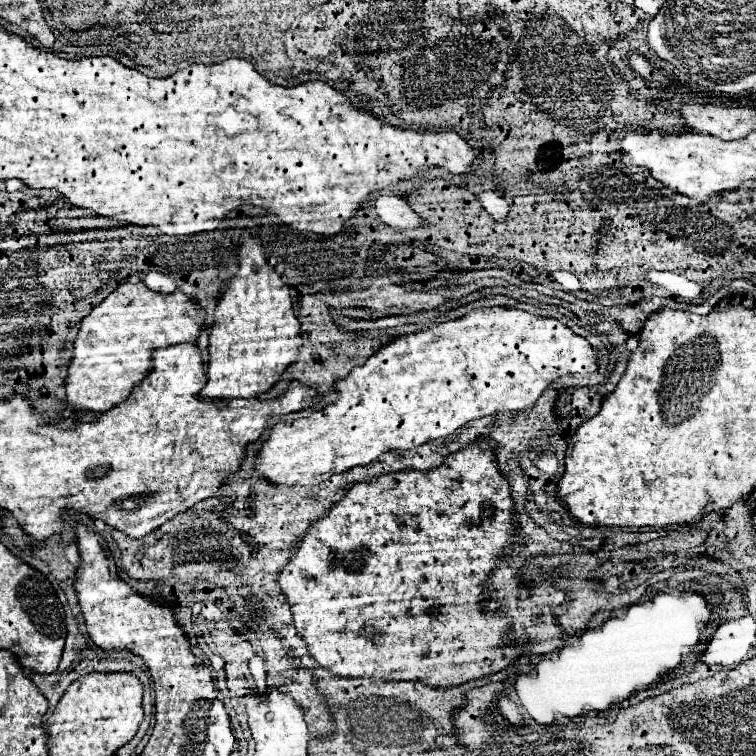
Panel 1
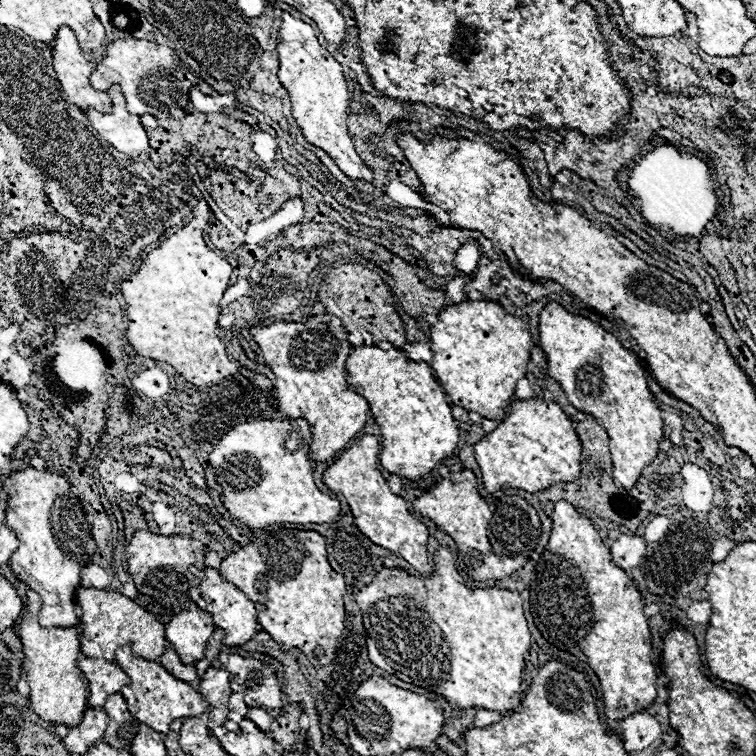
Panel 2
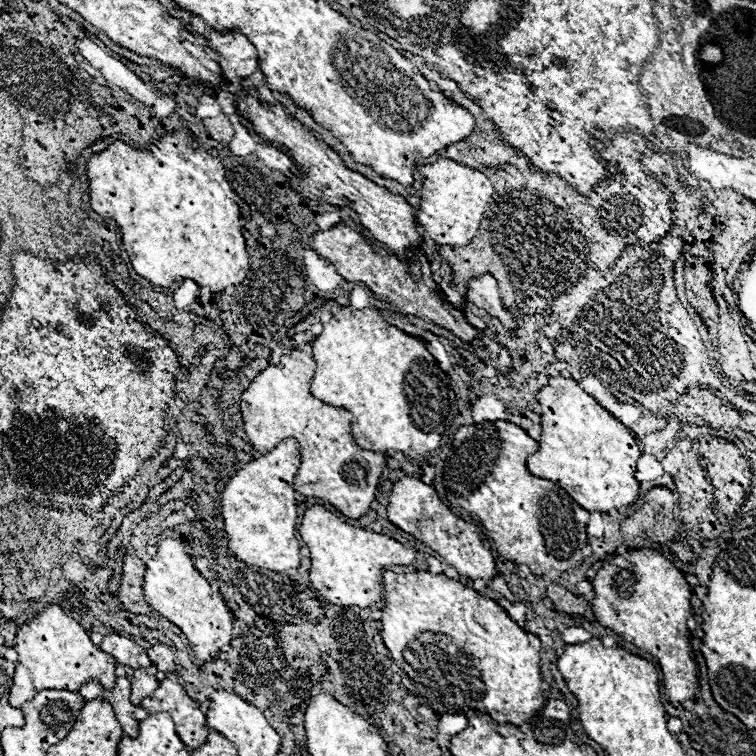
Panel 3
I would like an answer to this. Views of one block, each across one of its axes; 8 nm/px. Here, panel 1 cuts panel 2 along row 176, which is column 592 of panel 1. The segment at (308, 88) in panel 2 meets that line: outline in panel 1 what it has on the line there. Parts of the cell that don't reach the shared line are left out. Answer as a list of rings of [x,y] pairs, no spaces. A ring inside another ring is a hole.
[[[478,308],[460,320],[394,338],[382,352],[370,356],[364,366],[354,368],[344,380],[336,382],[336,402],[330,402],[308,418],[276,422],[270,430],[270,438],[256,452],[254,466],[258,476],[276,486],[318,484],[332,474],[366,466],[388,450],[412,450],[428,440],[448,436],[470,420],[528,408],[556,378],[596,372],[596,360],[598,352],[560,320],[540,318],[514,308]]]

